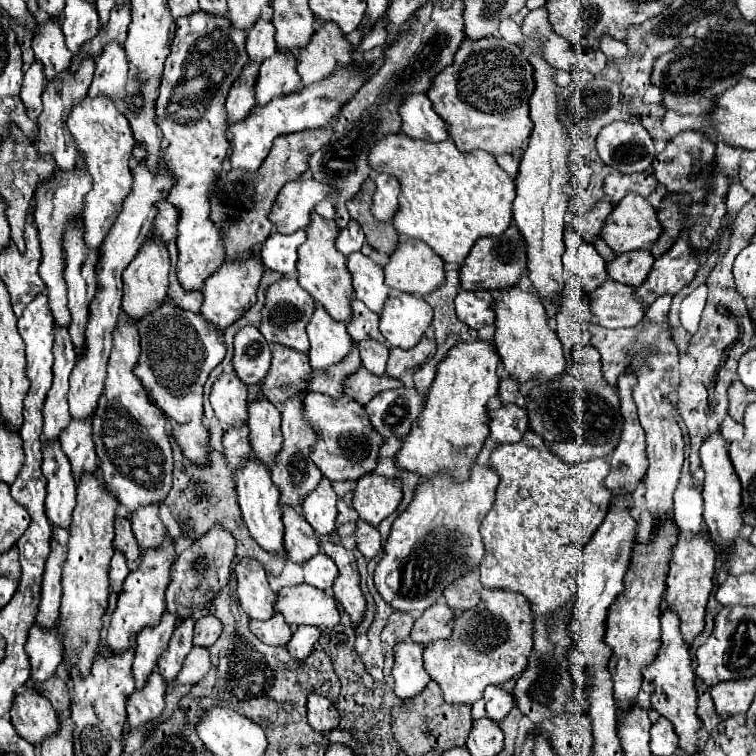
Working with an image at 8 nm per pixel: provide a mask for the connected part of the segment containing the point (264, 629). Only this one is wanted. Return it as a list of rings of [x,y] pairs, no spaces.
[[[274,613],[272,619],[268,621],[250,621],[250,631],[266,645],[286,645],[292,637],[290,627],[286,625],[286,621],[282,621],[280,613]]]

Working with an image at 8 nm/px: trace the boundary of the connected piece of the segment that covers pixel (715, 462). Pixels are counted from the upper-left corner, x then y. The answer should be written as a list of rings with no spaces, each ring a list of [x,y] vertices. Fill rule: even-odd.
[[[720,431],[710,433],[702,447],[700,447],[700,459],[702,459],[702,469],[706,473],[704,485],[702,485],[702,497],[704,497],[704,521],[710,529],[710,537],[720,545],[722,551],[730,547],[730,541],[738,537],[738,531],[742,529],[742,499],[740,499],[740,481],[738,475],[734,473],[730,459],[728,459],[728,447],[726,439],[722,437]]]

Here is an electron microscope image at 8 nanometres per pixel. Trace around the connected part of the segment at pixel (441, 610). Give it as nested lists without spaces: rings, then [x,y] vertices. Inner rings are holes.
[[[444,601],[430,605],[430,609],[426,609],[422,617],[414,621],[410,637],[424,645],[436,639],[446,639],[450,637],[450,627],[446,625],[450,619],[452,619],[452,609]]]

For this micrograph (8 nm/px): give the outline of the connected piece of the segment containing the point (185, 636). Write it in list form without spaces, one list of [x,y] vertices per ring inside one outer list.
[[[186,617],[178,623],[178,627],[174,629],[168,647],[164,649],[164,653],[158,659],[158,671],[162,673],[162,677],[172,683],[174,677],[178,675],[186,655],[192,649],[192,629],[194,629],[194,619]]]

